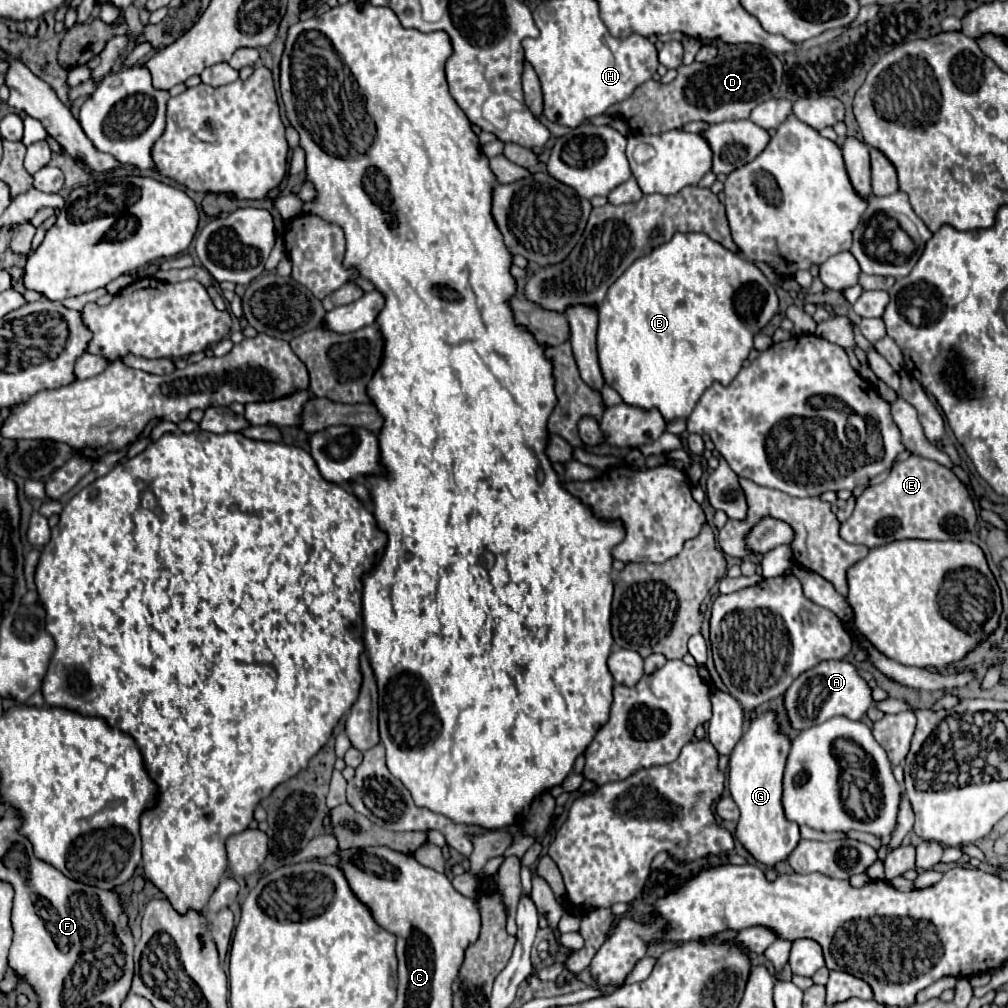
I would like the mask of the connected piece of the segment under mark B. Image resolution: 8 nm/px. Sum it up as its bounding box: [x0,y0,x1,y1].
[597,233,779,423]

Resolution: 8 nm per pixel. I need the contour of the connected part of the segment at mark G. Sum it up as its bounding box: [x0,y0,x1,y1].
[729,711,799,867]

